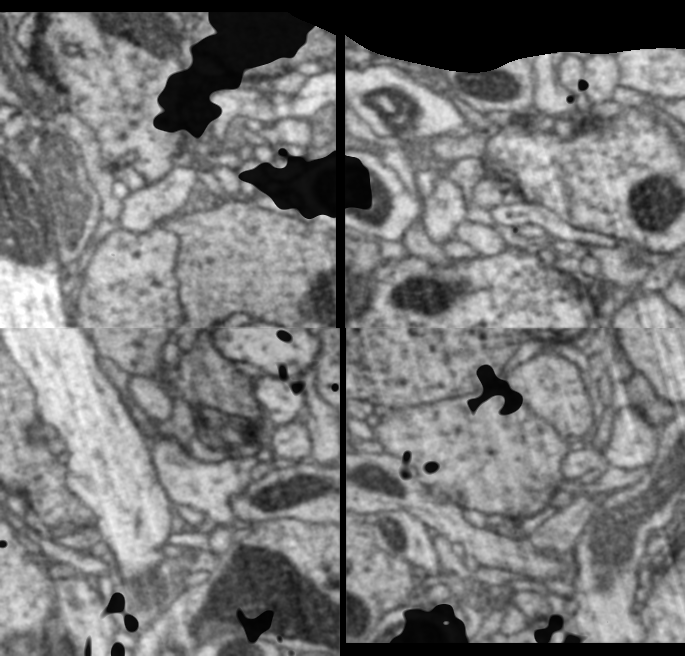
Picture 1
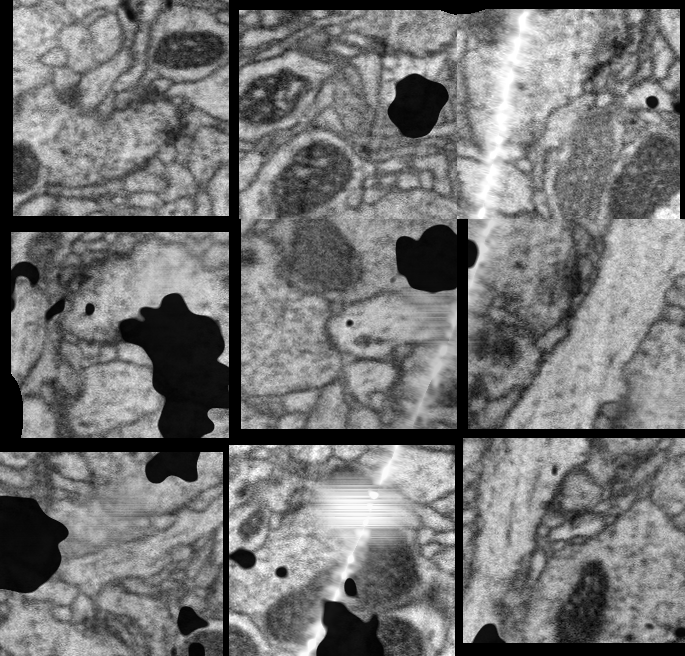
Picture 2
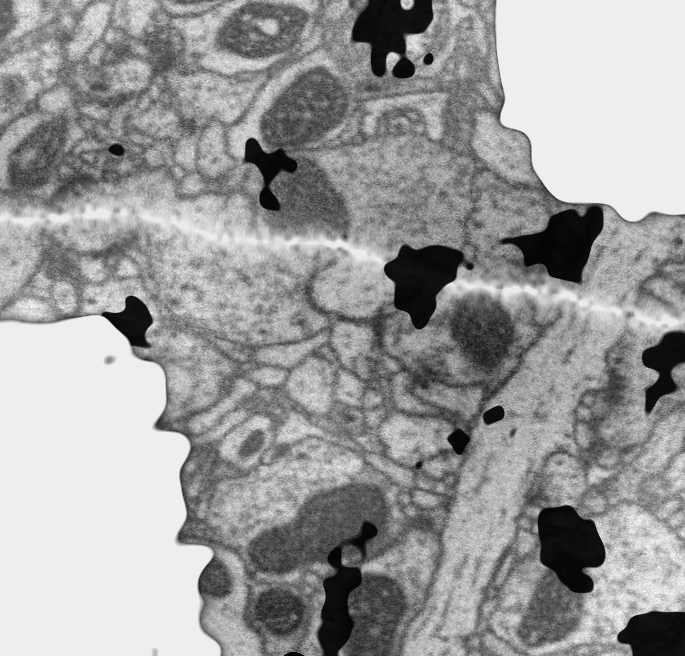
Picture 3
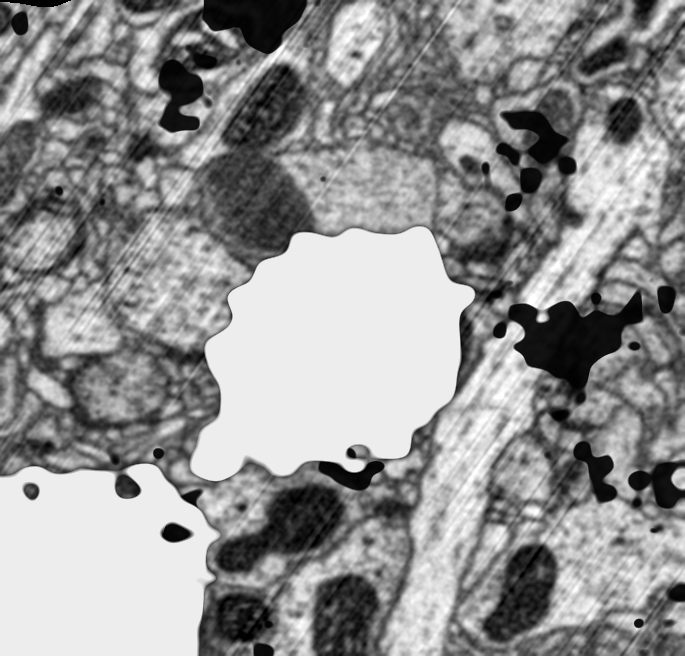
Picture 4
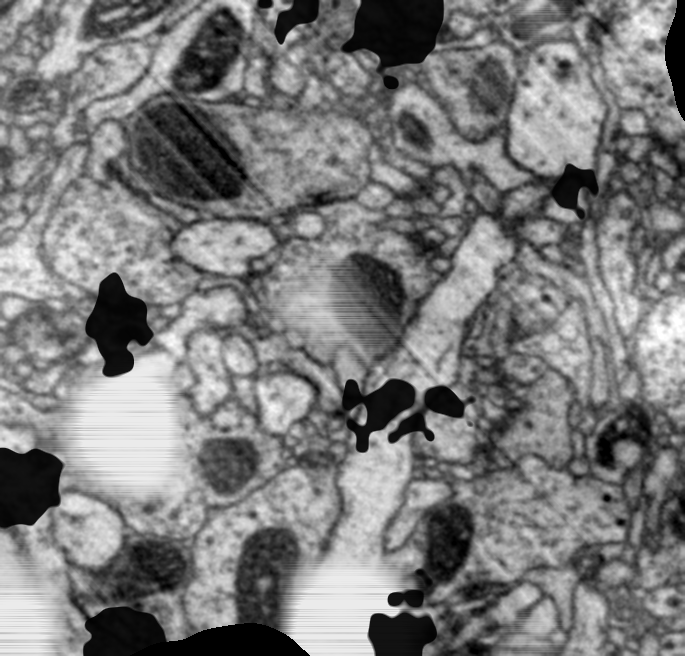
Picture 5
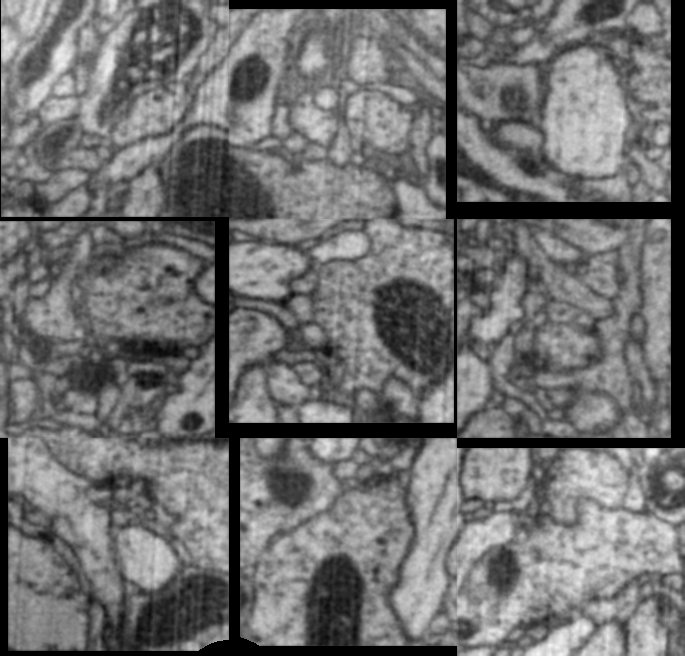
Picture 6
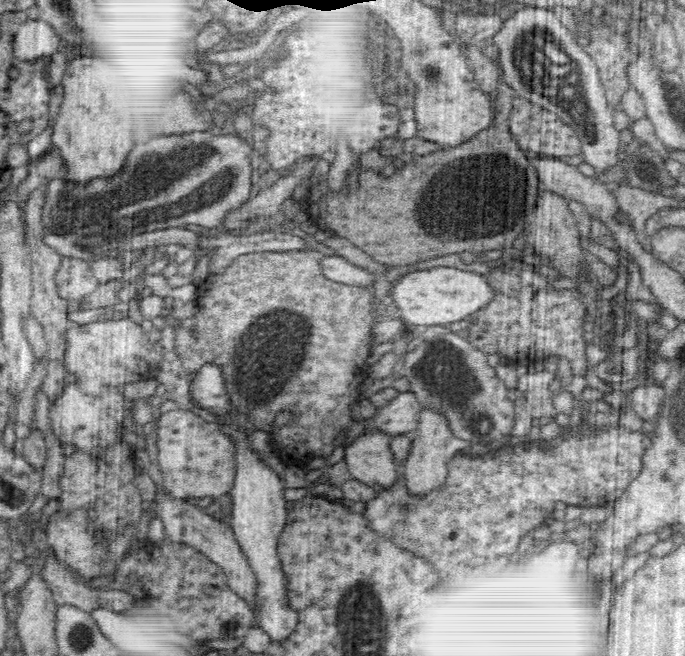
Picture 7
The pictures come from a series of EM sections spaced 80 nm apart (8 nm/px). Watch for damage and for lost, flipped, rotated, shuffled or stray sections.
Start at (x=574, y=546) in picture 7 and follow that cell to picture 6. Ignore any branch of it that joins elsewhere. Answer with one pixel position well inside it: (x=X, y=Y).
(x=144, y=558)

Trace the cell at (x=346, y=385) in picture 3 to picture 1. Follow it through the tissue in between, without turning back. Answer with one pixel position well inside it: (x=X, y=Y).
(x=292, y=442)

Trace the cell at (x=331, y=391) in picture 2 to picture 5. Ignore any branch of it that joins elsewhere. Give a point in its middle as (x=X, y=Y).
(x=213, y=385)

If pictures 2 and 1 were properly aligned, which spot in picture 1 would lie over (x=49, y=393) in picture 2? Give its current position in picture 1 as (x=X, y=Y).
(x=623, y=388)

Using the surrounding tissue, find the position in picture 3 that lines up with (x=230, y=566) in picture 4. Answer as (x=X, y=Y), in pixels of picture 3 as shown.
(x=251, y=554)

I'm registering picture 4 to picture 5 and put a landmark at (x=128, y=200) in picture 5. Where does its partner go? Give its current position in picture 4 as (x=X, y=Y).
(x=184, y=246)

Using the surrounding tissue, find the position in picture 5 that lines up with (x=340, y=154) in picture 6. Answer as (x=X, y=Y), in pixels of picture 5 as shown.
(x=298, y=104)

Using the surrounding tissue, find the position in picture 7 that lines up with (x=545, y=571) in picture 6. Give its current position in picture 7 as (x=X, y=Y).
(x=130, y=571)

